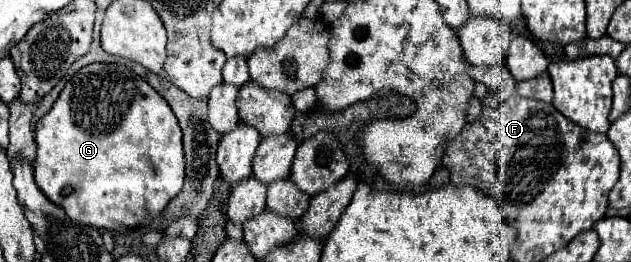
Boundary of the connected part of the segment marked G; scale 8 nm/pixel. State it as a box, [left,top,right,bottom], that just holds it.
[34,63,184,231]

